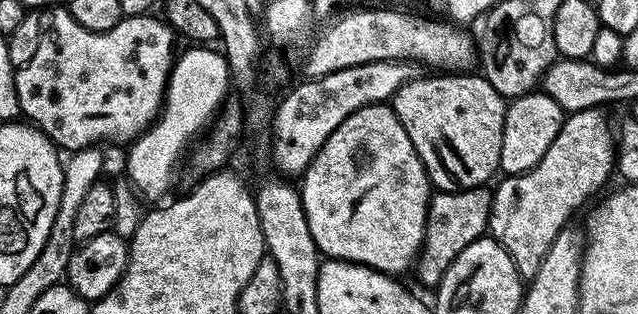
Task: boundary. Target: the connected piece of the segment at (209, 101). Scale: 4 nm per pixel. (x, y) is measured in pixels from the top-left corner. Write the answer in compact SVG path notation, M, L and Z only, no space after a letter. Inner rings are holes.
M206 45L189 47L173 62L165 91L164 106L152 126L137 136L129 146L127 178L143 197L156 199L166 194L176 179L176 169L186 145L211 124L223 101L232 78L226 56Z

